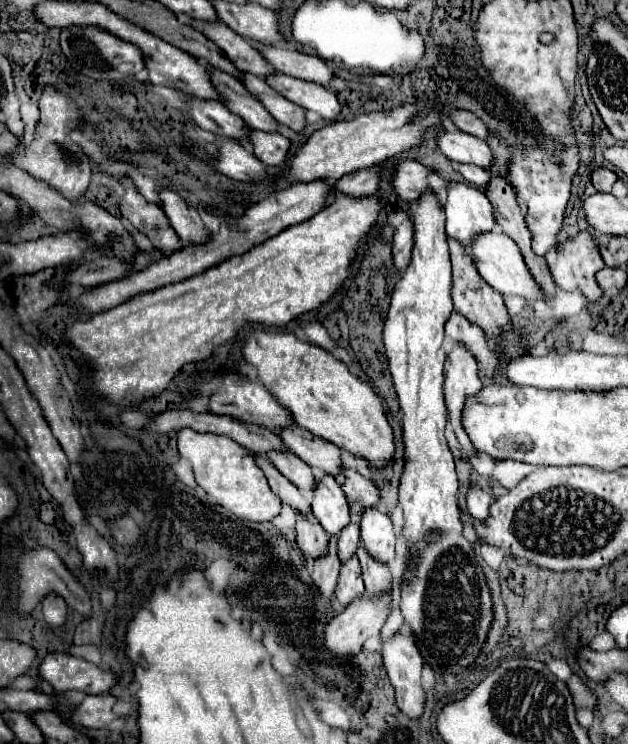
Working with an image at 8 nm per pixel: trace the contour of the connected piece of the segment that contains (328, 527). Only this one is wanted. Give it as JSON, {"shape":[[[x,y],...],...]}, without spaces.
{"shape":[[[324,474],[324,478],[314,486],[312,514],[328,534],[338,534],[350,522],[348,502],[334,476]]]}

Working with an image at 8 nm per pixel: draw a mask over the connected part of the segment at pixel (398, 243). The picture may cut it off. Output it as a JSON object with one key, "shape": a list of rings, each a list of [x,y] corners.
{"shape":[[[406,218],[400,228],[394,230],[392,240],[392,258],[394,258],[394,270],[402,272],[410,264],[410,250],[412,250],[412,222]]]}

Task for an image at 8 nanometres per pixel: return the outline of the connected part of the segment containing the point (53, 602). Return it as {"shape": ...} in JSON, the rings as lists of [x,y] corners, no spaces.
{"shape":[[[48,594],[42,600],[42,614],[44,614],[46,624],[50,624],[50,628],[58,628],[66,622],[66,610],[68,606],[58,594]]]}

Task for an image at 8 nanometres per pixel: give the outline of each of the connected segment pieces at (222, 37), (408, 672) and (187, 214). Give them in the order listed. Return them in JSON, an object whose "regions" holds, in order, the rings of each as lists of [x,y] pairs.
{"regions":[[[[202,24],[202,32],[204,36],[210,36],[210,40],[214,40],[214,44],[218,44],[218,48],[222,48],[222,52],[226,52],[226,56],[230,56],[230,60],[234,60],[234,64],[242,68],[242,72],[256,76],[268,76],[276,72],[260,56],[260,52],[250,46],[246,38],[230,30],[226,24]]],[[[400,630],[382,640],[384,668],[396,688],[396,704],[410,718],[420,718],[424,710],[424,690],[420,684],[422,654],[410,630]]],[[[162,192],[162,210],[180,238],[192,244],[200,244],[208,238],[210,232],[204,228],[198,210],[192,204],[186,204],[176,192]]]]}

